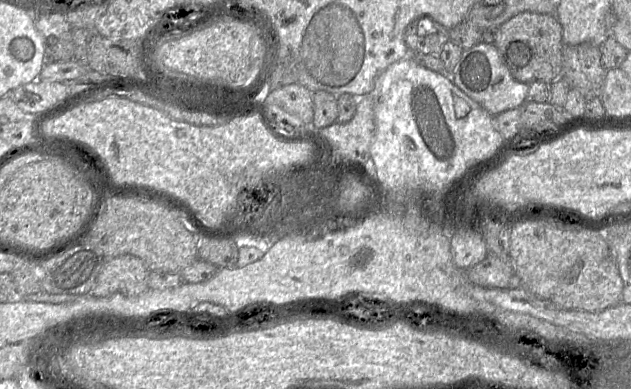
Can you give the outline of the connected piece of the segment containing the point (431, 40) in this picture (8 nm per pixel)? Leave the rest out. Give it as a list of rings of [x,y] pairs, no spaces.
[[[429,16],[413,20],[405,29],[404,40],[412,53],[440,55],[443,46],[450,40],[450,31]]]

